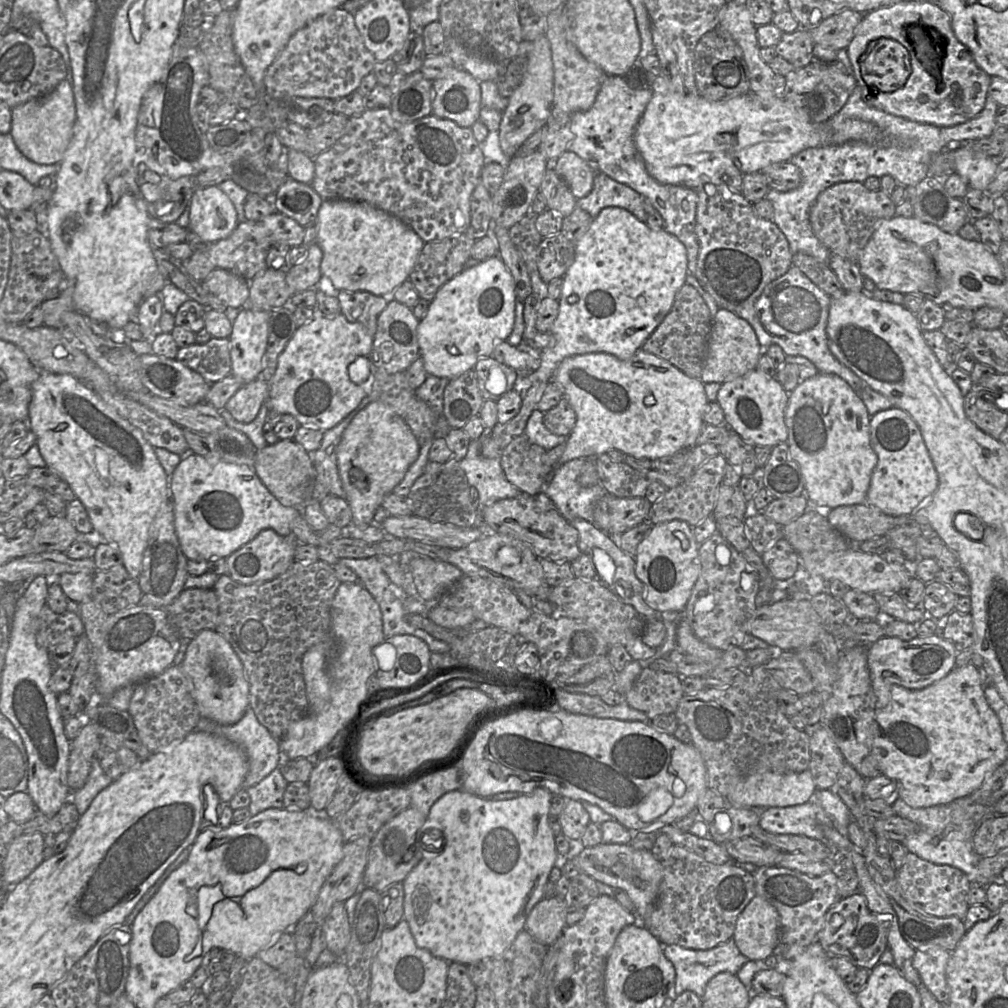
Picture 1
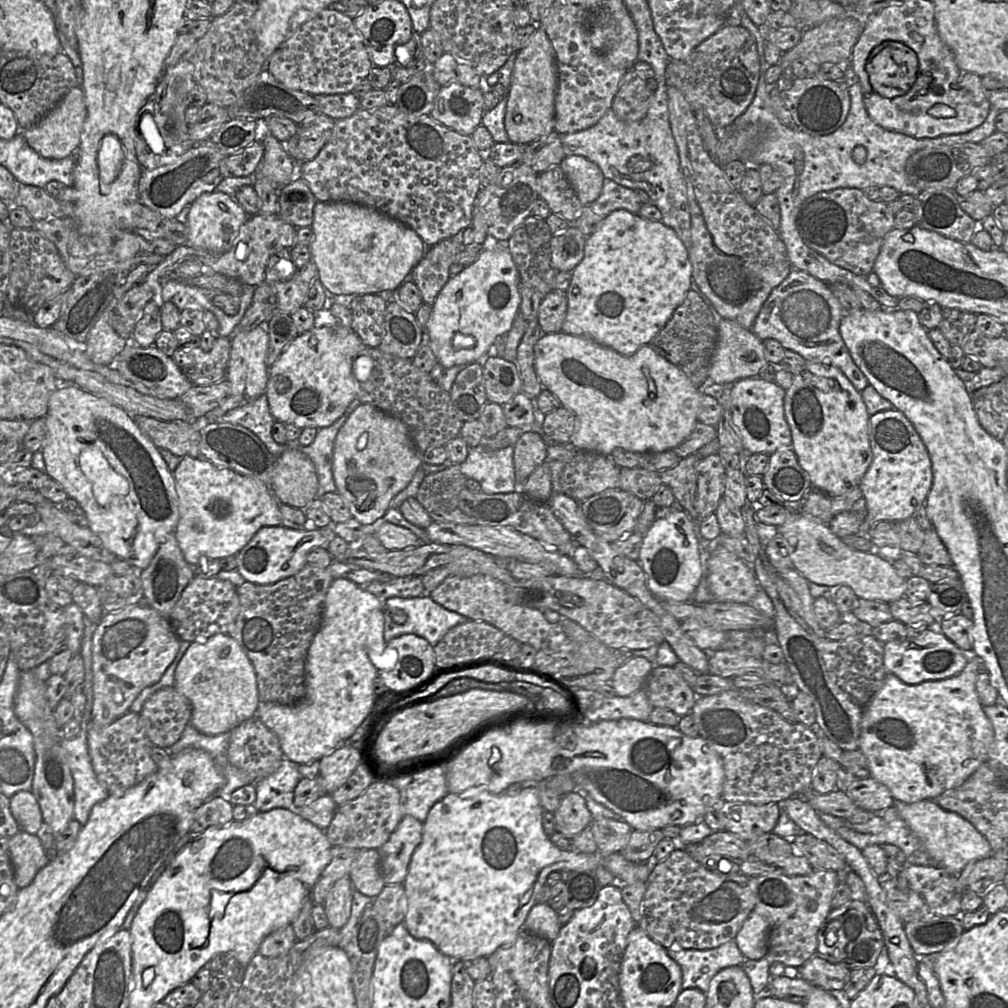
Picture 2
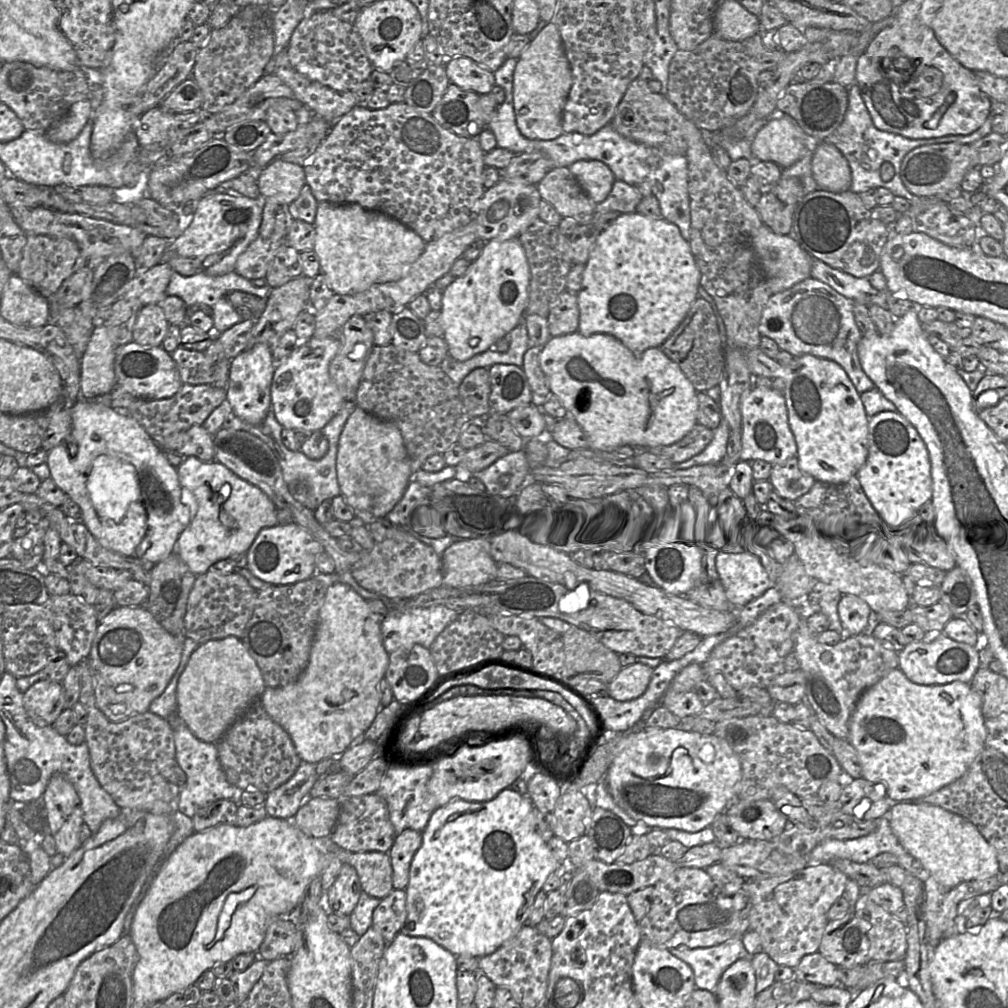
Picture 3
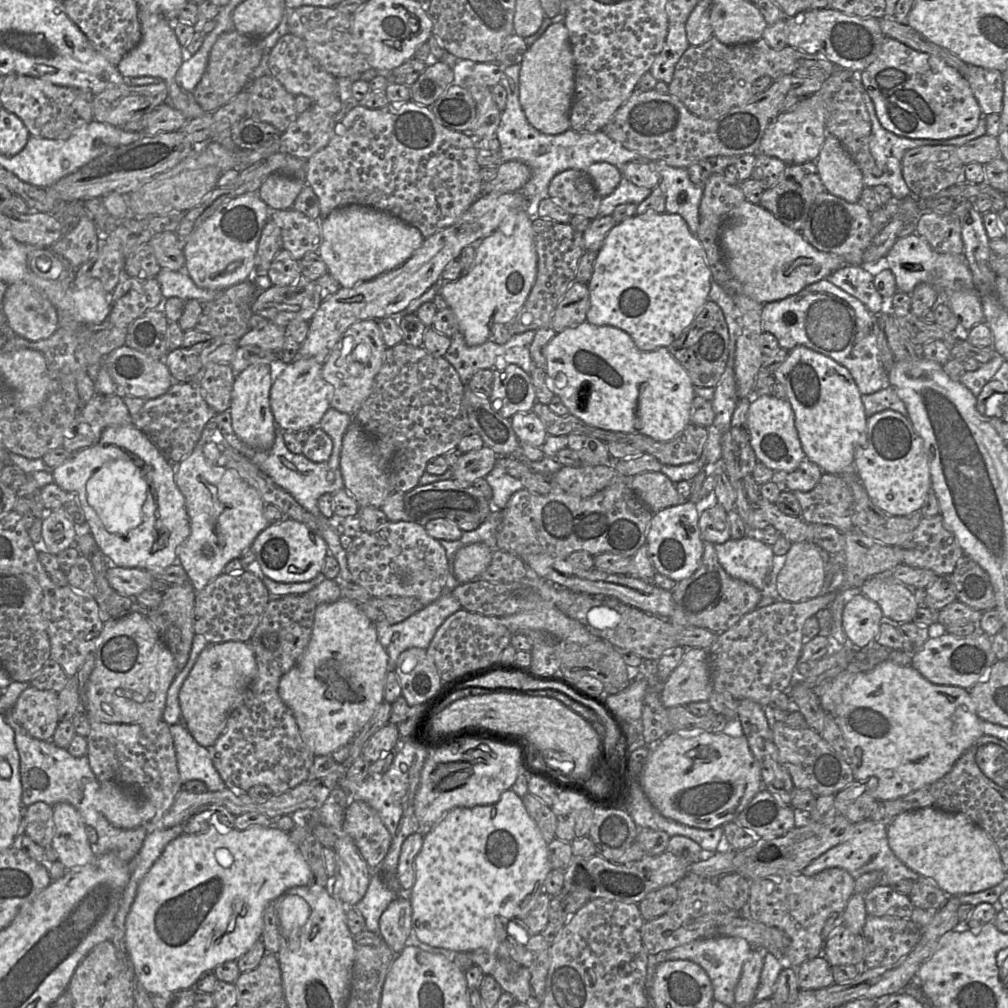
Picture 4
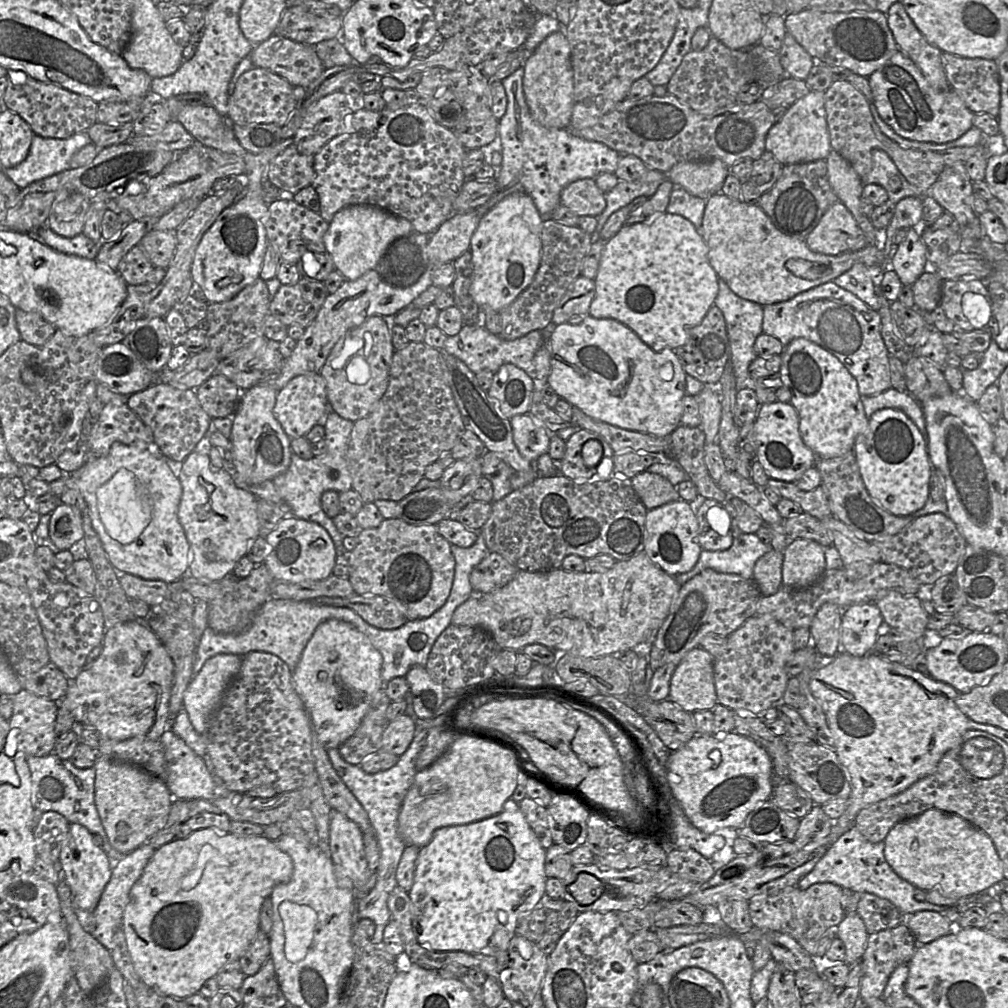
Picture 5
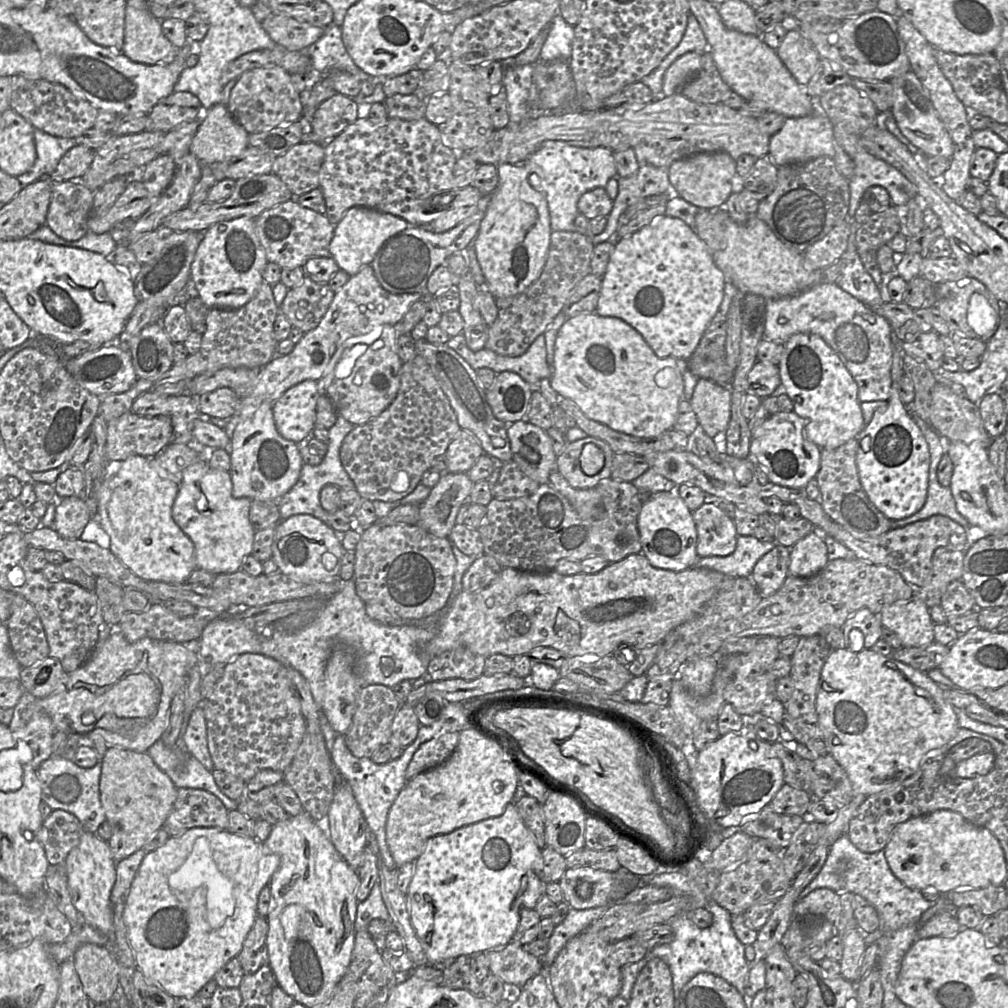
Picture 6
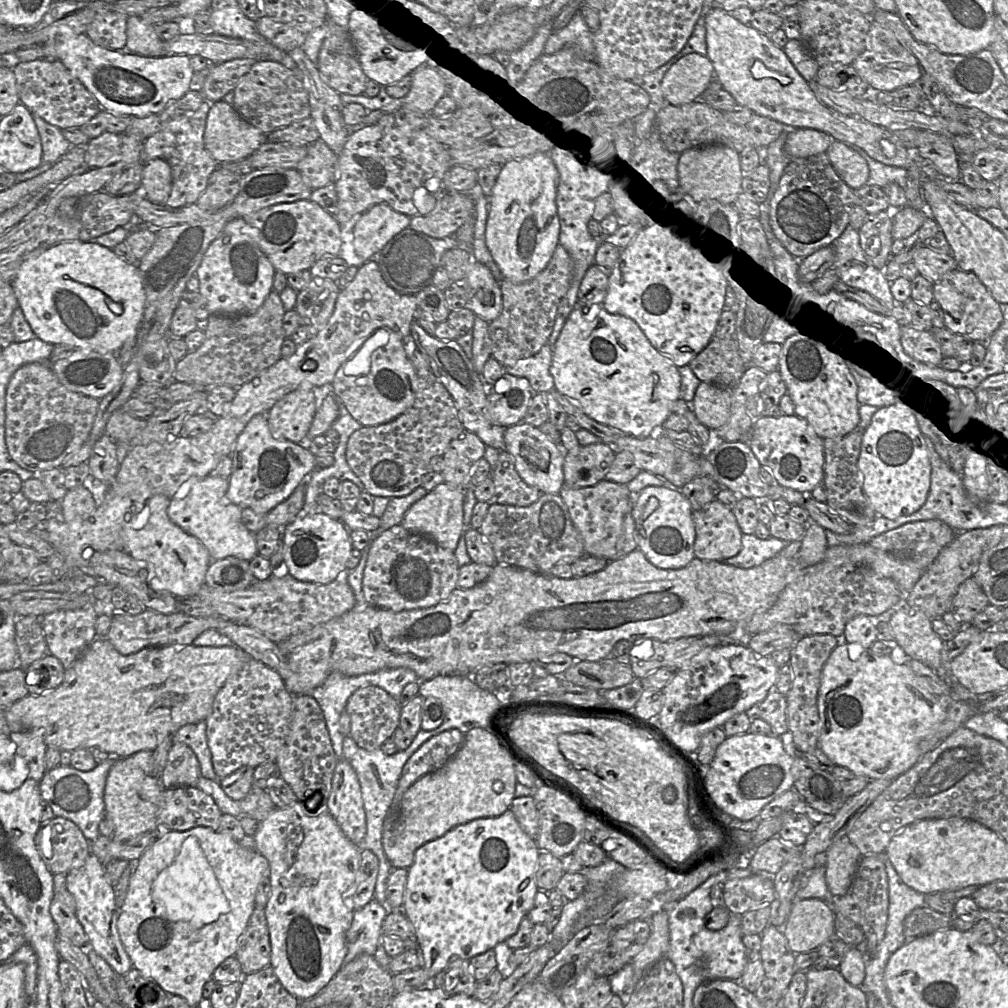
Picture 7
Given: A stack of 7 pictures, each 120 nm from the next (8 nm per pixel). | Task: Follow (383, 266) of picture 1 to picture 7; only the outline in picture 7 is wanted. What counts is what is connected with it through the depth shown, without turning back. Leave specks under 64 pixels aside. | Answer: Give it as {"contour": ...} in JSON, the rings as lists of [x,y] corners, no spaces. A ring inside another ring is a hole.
{"contour":[[[377,204],[360,214],[353,226],[353,248],[368,261],[397,233],[407,228],[410,217],[386,204]]]}

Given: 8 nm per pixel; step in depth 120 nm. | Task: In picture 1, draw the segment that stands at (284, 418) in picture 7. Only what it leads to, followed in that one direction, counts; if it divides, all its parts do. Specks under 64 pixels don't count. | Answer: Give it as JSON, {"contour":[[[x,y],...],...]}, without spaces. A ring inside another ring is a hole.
{"contour":[[[342,314],[314,317],[298,327],[279,355],[276,372],[269,382],[267,404],[271,412],[290,414],[299,425],[321,431],[335,427],[372,391],[374,364],[371,362],[371,373],[360,384],[350,380],[349,365],[357,357],[370,358],[373,339],[362,324],[348,322]]]}

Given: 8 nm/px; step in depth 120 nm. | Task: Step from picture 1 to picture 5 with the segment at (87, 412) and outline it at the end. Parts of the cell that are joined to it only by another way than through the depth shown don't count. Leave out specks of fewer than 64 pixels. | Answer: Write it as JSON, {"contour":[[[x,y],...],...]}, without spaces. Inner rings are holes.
{"contour":[[[114,442],[106,456],[91,457],[89,455],[80,469],[72,473],[64,473],[63,477],[49,483],[49,493],[57,497],[60,497],[67,488],[75,488],[82,494],[88,508],[93,529],[97,532],[110,563],[118,573],[128,573],[145,580],[162,580],[167,584],[181,580],[191,563],[191,548],[178,518],[178,509],[182,498],[182,486],[178,478],[178,464],[174,464],[171,460],[168,460],[167,463],[166,458],[159,452],[155,452],[153,447],[137,448],[120,442]]]}

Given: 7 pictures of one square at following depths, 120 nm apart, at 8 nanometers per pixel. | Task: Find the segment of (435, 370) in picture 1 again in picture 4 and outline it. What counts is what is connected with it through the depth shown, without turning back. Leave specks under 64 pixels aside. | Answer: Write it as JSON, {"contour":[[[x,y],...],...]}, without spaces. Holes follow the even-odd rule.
{"contour":[[[525,211],[510,212],[491,235],[483,238],[478,243],[471,244],[470,246],[475,246],[475,258],[471,269],[462,273],[456,281],[443,282],[438,294],[444,298],[448,304],[448,308],[450,308],[456,315],[459,324],[459,332],[463,334],[466,344],[468,346],[478,346],[490,339],[492,328],[496,324],[507,324],[518,314],[536,281],[538,257],[535,248],[532,219]]]}

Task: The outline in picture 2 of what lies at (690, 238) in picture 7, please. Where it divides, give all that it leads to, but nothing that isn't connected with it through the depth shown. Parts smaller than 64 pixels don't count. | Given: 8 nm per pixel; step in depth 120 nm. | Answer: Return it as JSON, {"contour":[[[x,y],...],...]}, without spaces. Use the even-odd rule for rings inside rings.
{"contour":[[[618,209],[607,215],[597,230],[590,236],[587,236],[584,249],[584,257],[576,266],[572,273],[572,280],[566,292],[568,300],[568,310],[562,332],[586,337],[595,342],[611,347],[624,356],[631,356],[644,345],[647,345],[659,333],[672,317],[675,309],[682,304],[687,292],[691,289],[692,281],[692,264],[689,258],[688,250],[677,233],[662,221],[651,221],[632,213],[626,209]]]}

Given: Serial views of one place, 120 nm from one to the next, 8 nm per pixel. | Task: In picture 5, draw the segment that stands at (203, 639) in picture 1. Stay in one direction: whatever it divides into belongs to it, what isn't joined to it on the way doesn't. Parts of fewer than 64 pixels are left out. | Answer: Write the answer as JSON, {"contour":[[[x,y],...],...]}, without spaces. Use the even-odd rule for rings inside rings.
{"contour":[[[235,654],[215,655],[190,681],[184,692],[183,709],[199,734],[208,733],[211,719],[225,691],[241,668],[242,657]]]}

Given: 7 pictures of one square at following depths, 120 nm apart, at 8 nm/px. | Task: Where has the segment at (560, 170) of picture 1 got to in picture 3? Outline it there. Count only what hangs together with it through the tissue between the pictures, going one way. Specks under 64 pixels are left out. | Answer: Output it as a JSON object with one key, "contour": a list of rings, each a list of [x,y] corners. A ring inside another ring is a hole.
{"contour":[[[579,160],[568,168],[595,203],[600,203],[608,197],[616,180],[611,169],[599,160]]]}

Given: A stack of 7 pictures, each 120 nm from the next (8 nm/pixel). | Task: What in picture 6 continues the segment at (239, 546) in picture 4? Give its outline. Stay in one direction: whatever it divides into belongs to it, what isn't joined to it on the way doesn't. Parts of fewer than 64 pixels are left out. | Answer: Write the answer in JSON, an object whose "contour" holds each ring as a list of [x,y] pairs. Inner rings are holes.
{"contour":[[[199,460],[183,471],[179,493],[172,508],[174,521],[194,544],[197,569],[215,575],[241,570],[245,557],[251,554],[253,548],[256,531],[249,520],[252,500],[235,498],[232,491],[230,472],[214,469],[205,460]],[[202,498],[206,498],[208,505],[203,512],[196,507],[197,501]]]}

